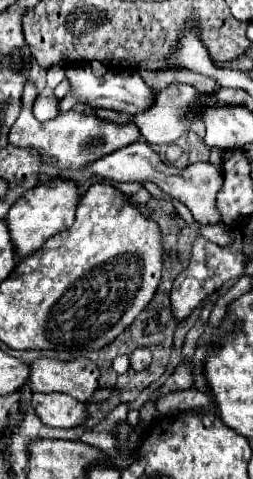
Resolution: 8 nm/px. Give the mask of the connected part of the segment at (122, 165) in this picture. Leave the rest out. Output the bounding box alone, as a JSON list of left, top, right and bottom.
[87,142,223,224]

